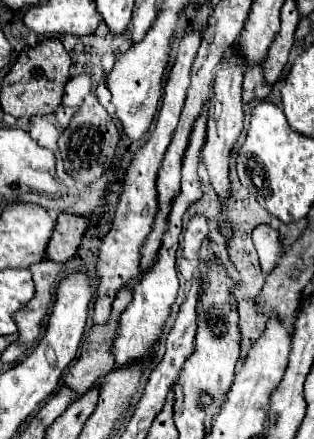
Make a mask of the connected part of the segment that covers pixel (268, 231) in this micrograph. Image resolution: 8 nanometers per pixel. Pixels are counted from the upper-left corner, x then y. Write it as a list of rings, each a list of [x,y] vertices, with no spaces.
[[[259,225],[253,231],[253,243],[259,253],[259,263],[261,271],[267,275],[279,259],[281,245],[279,245],[279,231],[273,225]]]

